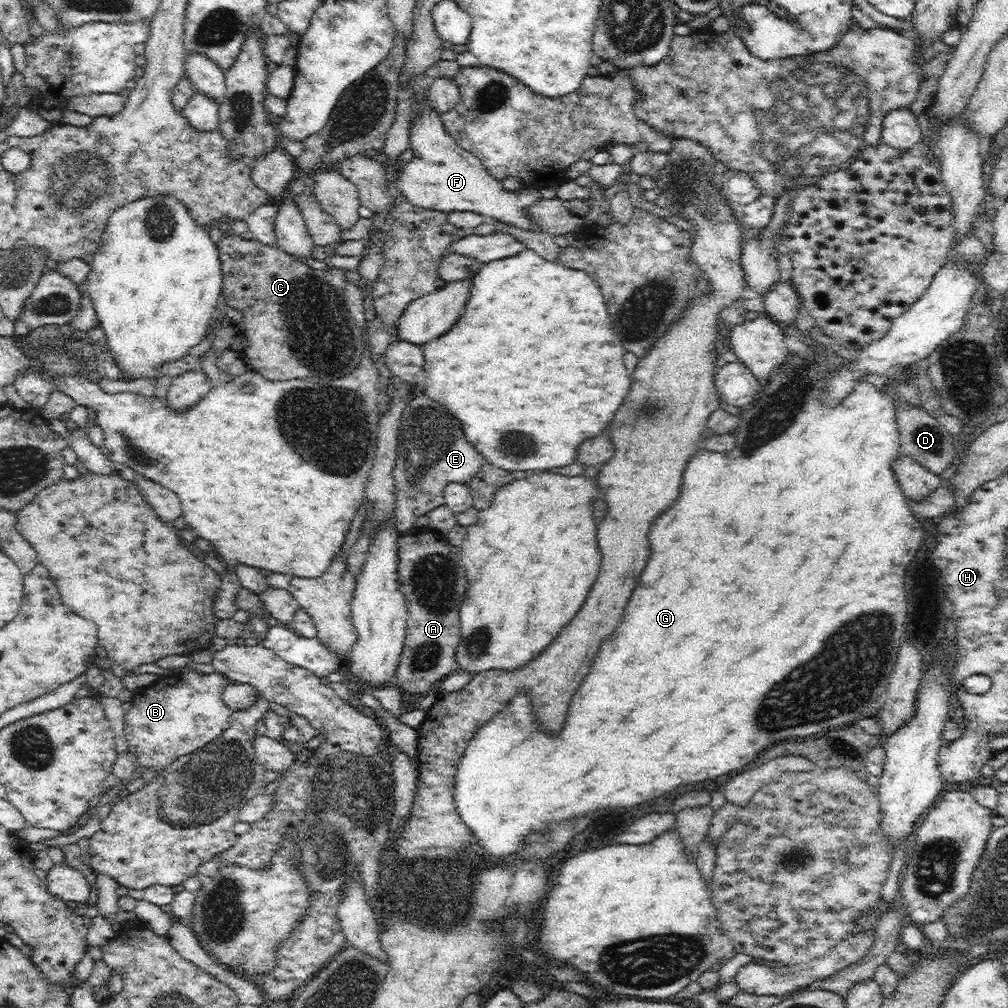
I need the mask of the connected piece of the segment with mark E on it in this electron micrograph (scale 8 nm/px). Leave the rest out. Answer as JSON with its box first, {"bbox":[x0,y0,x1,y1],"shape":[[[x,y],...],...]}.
{"bbox":[392,396,485,534],"shape":[[[428,396],[408,400],[398,434],[398,450],[392,476],[395,484],[395,509],[392,523],[400,534],[414,527],[418,516],[444,505],[444,489],[450,483],[467,483],[482,468],[485,456],[478,452],[462,432],[456,416]]]}

